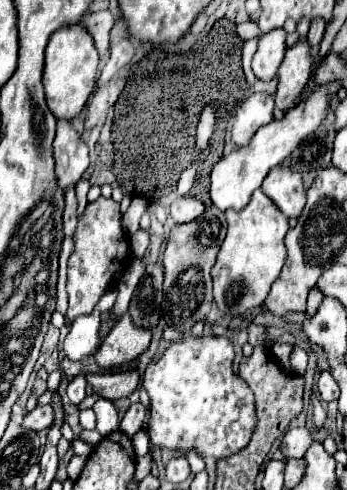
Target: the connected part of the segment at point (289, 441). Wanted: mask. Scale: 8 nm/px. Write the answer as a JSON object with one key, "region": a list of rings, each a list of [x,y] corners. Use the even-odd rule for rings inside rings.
{"region":[[[289,428],[281,440],[281,452],[285,458],[303,458],[311,444],[311,432],[307,428]]]}

